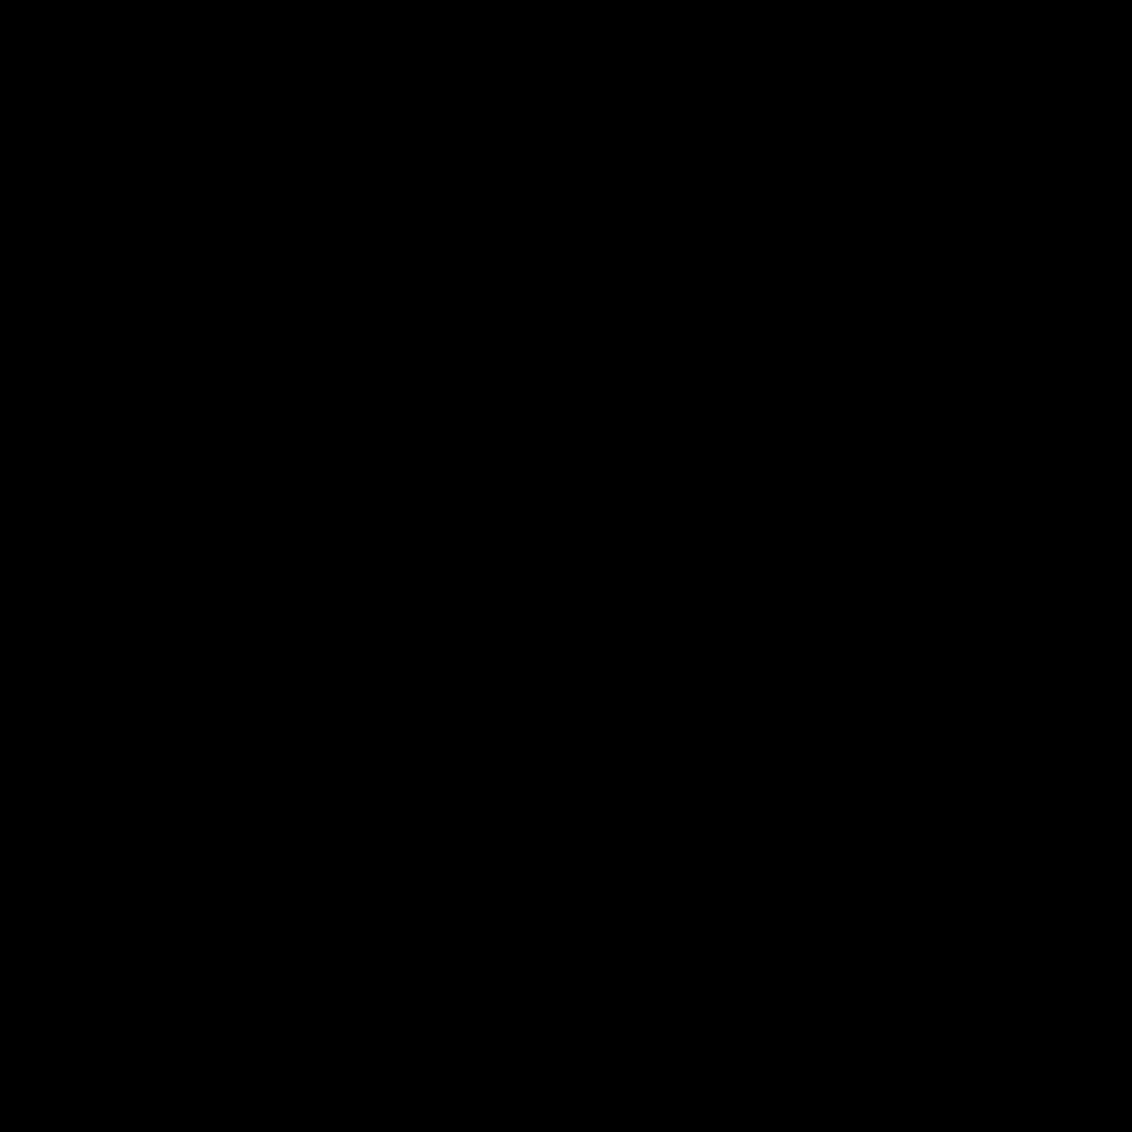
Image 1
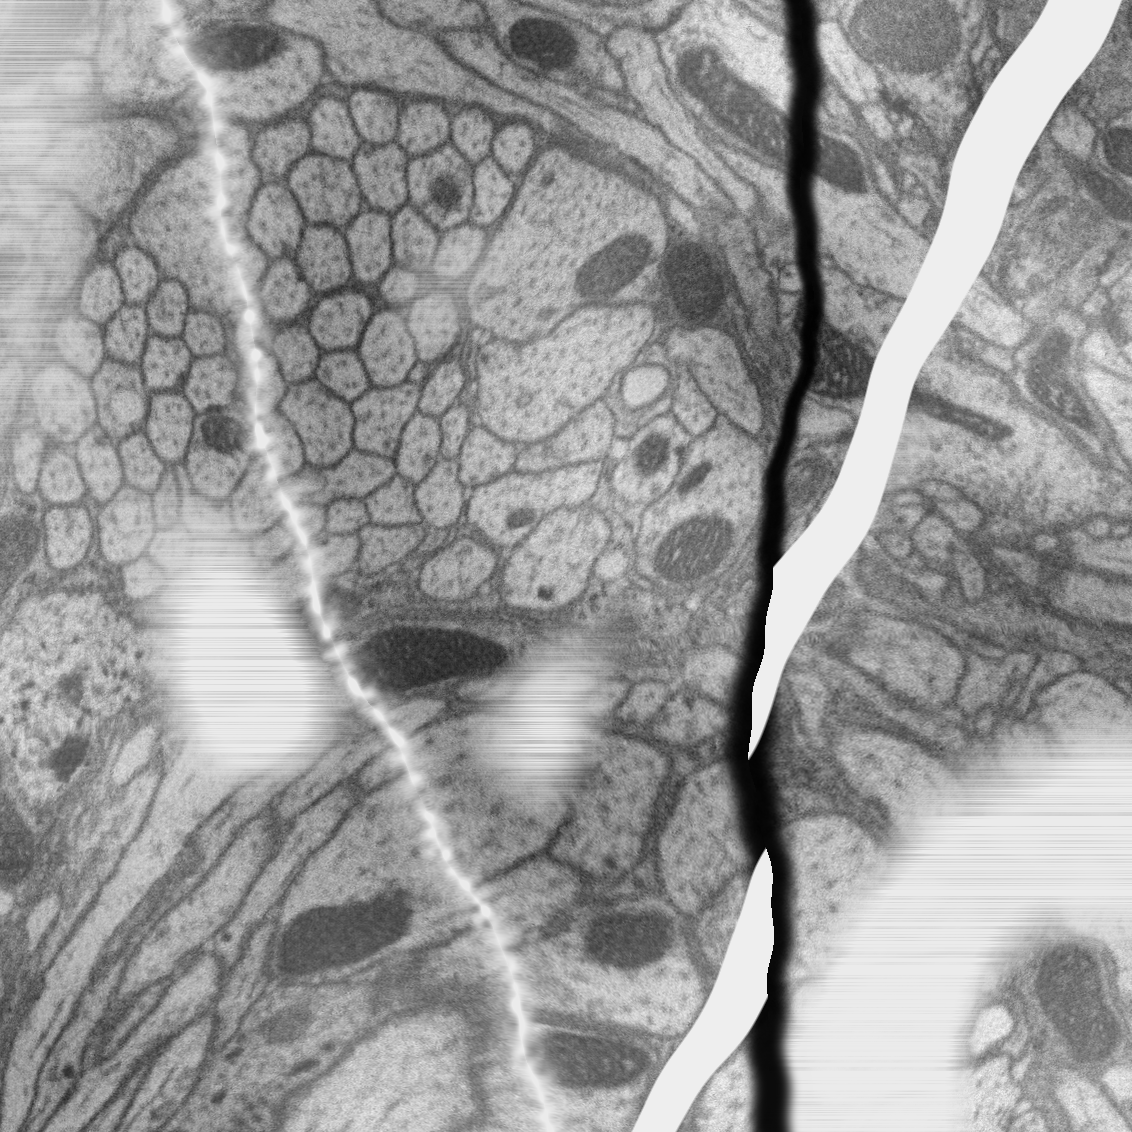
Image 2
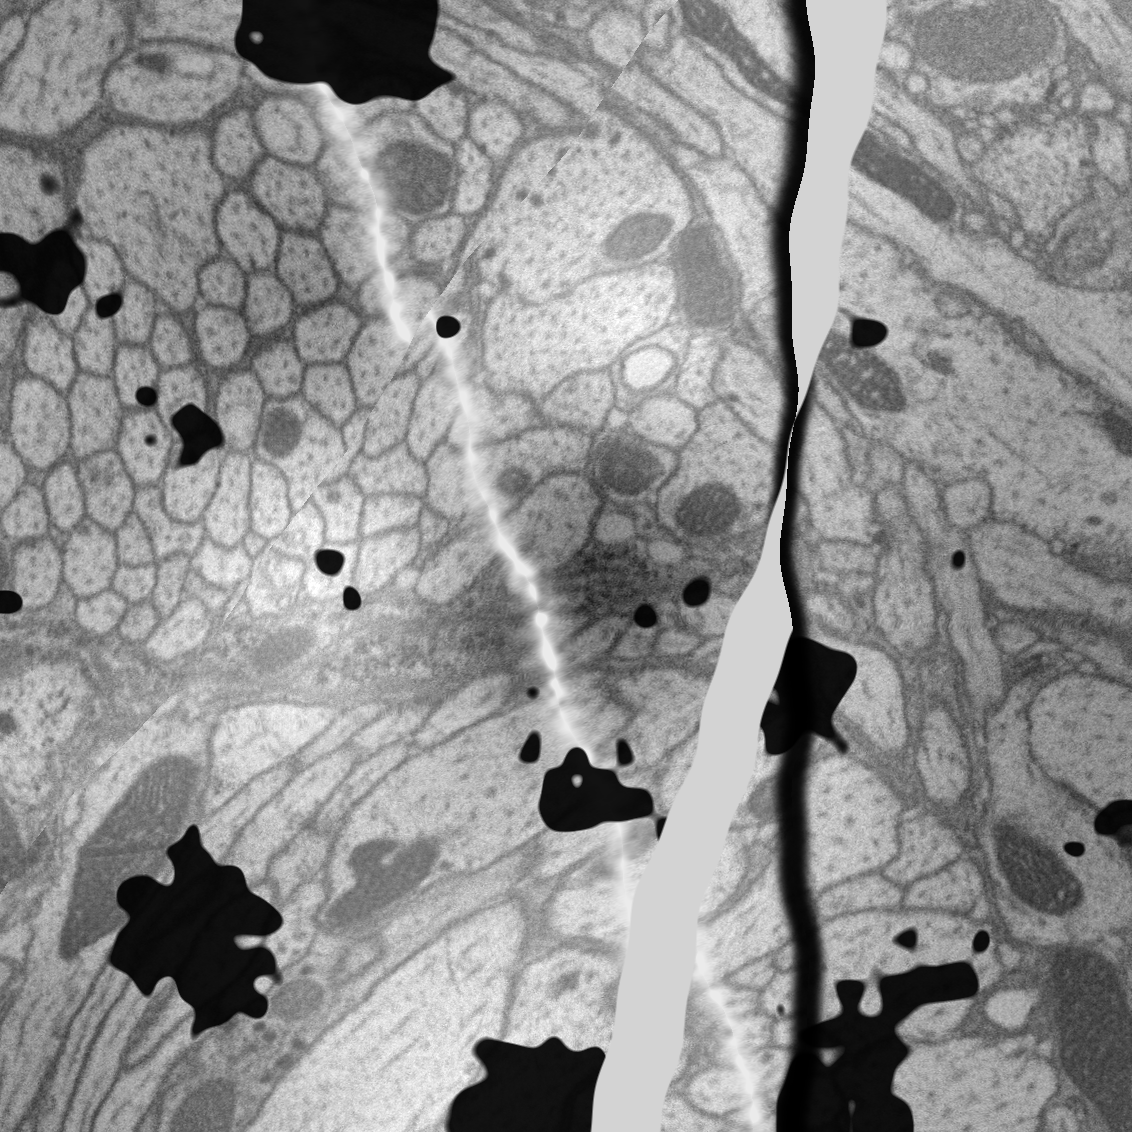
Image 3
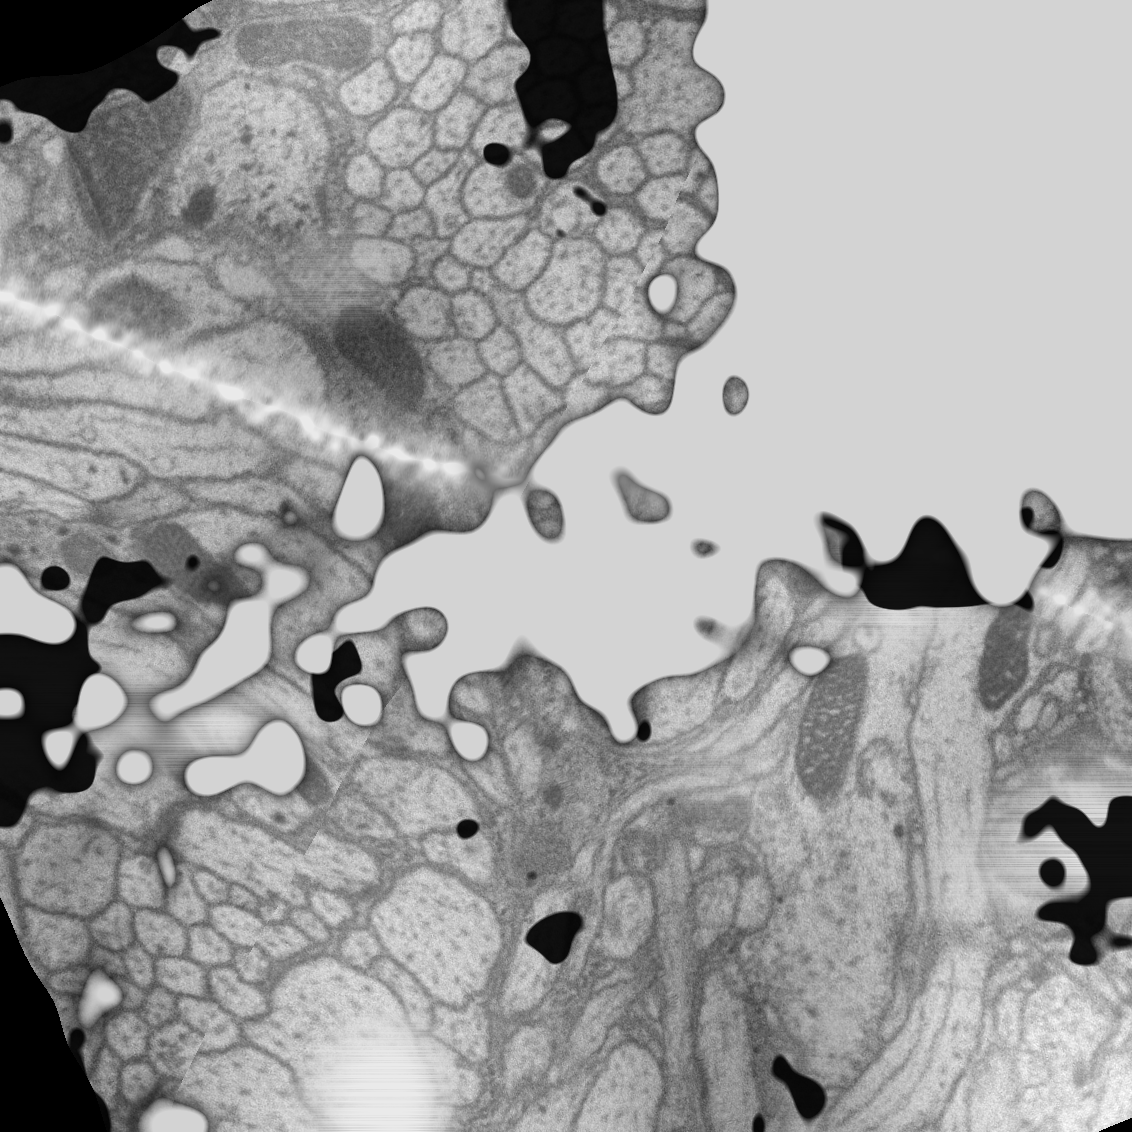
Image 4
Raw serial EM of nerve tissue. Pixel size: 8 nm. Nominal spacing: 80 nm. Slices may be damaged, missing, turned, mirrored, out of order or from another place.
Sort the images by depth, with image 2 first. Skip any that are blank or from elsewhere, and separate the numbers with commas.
2, 4, 3

